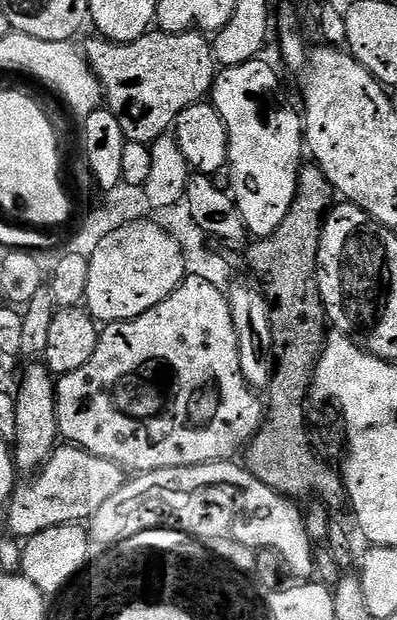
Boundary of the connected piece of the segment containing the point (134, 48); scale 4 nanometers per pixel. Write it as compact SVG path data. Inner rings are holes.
M150 31L126 45L96 39L83 45L86 61L101 84L104 104L119 119L126 141L152 146L160 137L166 136L177 123L177 116L187 107L200 105L210 96L213 80L217 78L219 66L213 57L210 38L201 31L187 33L162 33Z

